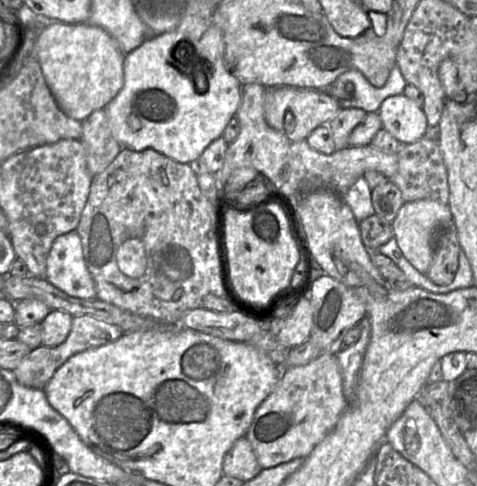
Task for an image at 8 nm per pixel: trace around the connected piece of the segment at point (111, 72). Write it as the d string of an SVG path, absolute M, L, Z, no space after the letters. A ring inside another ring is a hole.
M52 23L39 30L36 38L36 59L46 83L60 108L69 117L82 121L92 112L104 109L124 85L125 54L115 39L104 29L87 23Z

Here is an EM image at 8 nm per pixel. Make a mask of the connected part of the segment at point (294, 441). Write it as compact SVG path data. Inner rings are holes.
M320 354L308 364L283 369L276 388L257 408L246 434L262 469L272 468L295 458L306 458L335 428L348 406L336 354Z

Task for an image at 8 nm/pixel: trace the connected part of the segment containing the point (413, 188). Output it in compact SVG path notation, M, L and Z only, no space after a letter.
M424 135L414 143L400 145L397 154L398 170L389 180L401 190L404 203L430 199L448 204L450 195L448 172L438 141L429 139Z

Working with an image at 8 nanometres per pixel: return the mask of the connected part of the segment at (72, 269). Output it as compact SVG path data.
M76 230L54 240L47 257L45 279L71 297L97 299L95 283L85 264Z

